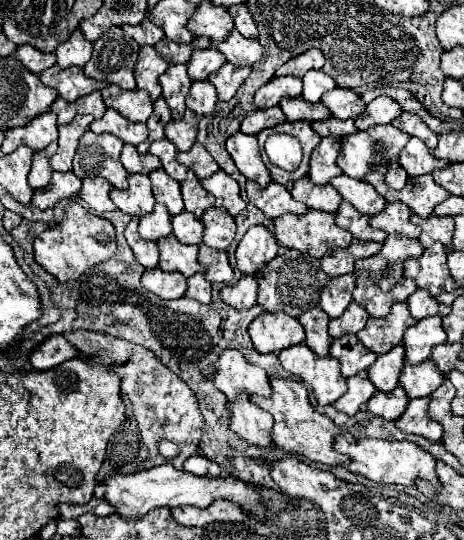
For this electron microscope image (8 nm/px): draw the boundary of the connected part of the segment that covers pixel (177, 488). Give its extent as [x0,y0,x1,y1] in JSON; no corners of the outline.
[103,464,265,520]

